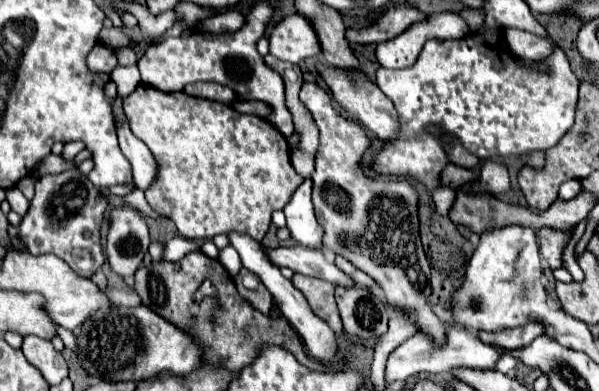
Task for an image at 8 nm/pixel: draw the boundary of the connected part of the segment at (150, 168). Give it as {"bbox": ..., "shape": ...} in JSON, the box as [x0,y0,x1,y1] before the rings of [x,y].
{"bbox":[114,97,158,191],"shape":[[[116,97],[116,101],[114,101],[114,111],[118,111],[116,119],[120,121],[120,125],[116,129],[118,131],[120,149],[126,155],[126,159],[130,161],[130,165],[132,165],[136,187],[144,191],[144,189],[148,189],[158,179],[156,159],[154,159],[152,151],[144,143],[140,143],[140,139],[134,137],[134,133],[130,131],[126,115],[122,111],[122,99],[120,97]]]}

